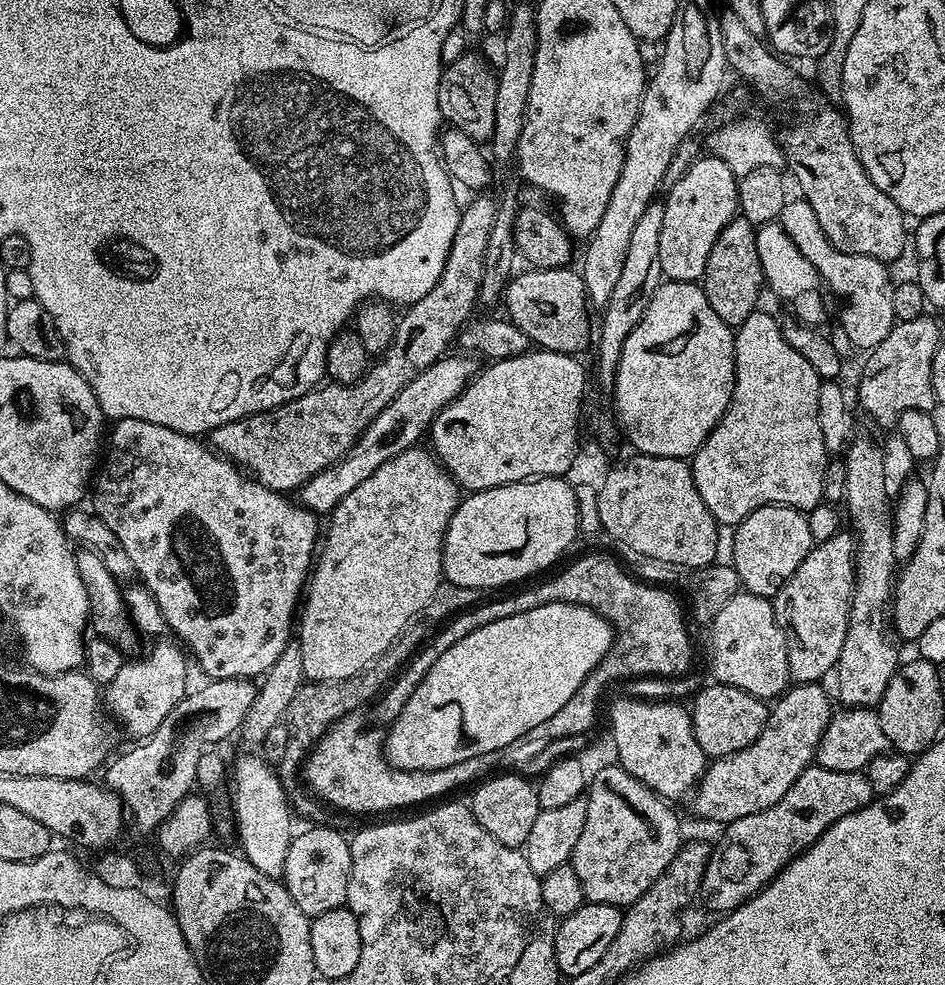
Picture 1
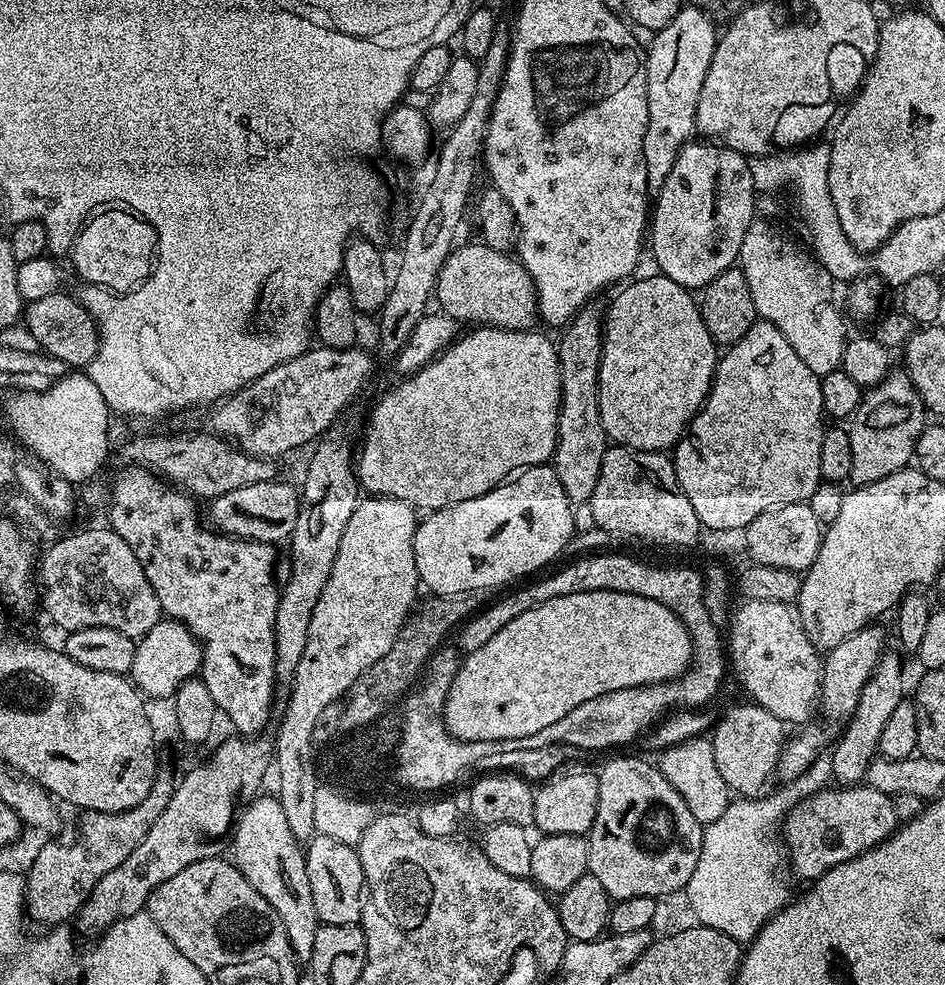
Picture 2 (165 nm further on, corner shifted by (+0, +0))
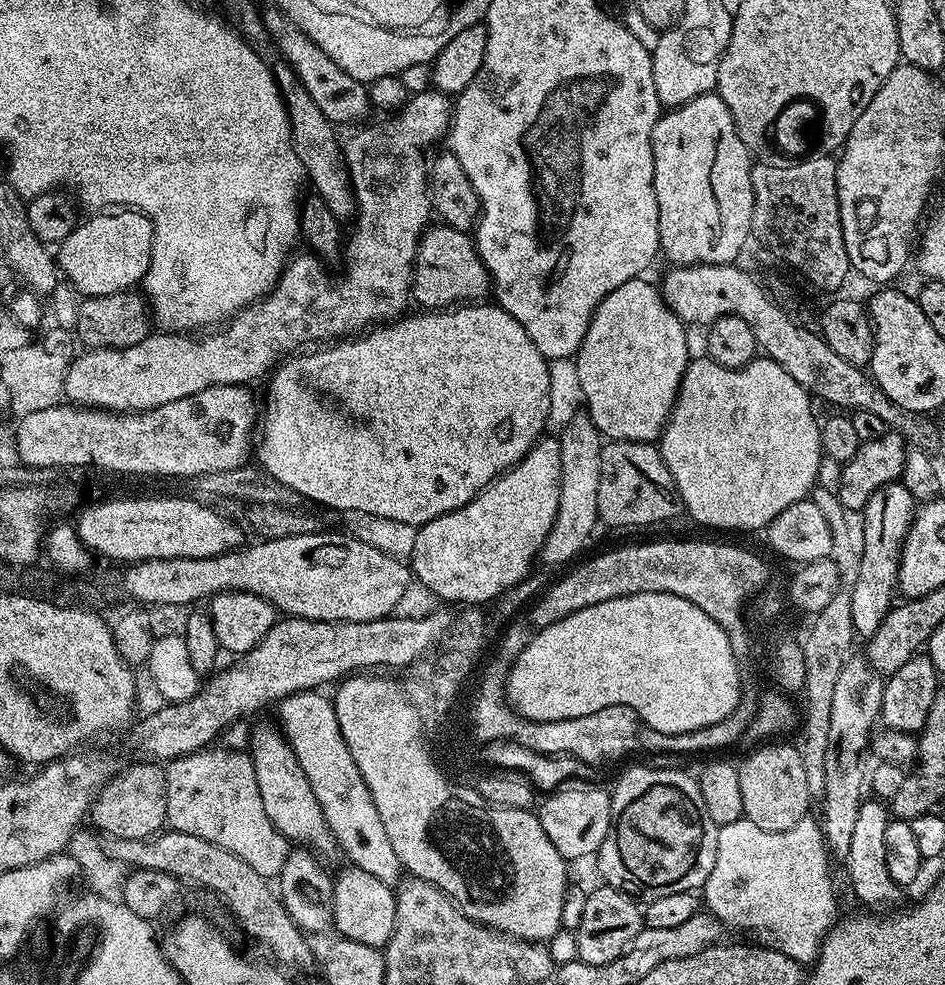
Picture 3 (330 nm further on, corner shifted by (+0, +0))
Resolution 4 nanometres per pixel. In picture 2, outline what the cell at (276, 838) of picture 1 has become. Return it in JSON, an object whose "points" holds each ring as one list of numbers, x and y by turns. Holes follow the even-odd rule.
{"points":[[275,795,255,797,239,813,230,836,231,859,246,882,278,910,282,926,286,926,286,938,290,938,292,952,297,961,306,962,314,954,314,934,321,923,314,910,314,894,310,894,310,878,306,874,304,848,286,823,279,799]]}

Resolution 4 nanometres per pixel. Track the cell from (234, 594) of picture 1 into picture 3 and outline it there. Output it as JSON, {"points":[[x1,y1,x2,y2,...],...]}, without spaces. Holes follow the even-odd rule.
{"points":[[275,723,272,724,260,724,253,730,250,748,263,809,274,826,293,845,311,848,313,852,327,858,332,851,337,851,336,838,328,828,322,806,318,806,318,798,314,798,314,790,310,790,310,782,302,766,298,766,298,758,289,746,288,739]]}

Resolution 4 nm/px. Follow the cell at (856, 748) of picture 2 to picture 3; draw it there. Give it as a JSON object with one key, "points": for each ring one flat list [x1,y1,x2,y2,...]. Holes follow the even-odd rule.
{"points":[[875,798,865,799,854,821,854,835,850,837,850,854,846,861,848,880,852,883,853,894,862,903,869,904,872,907,869,909,872,910,884,910,901,903,899,900,902,888,894,882,886,858,886,826,889,819,889,809,881,801]]}

